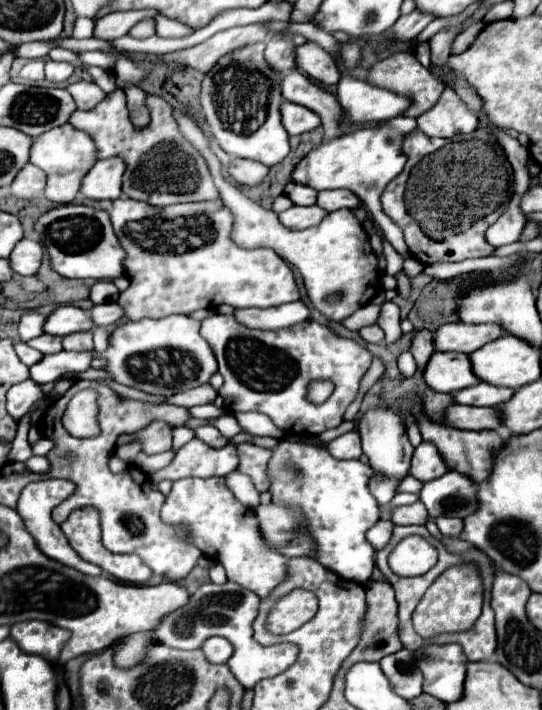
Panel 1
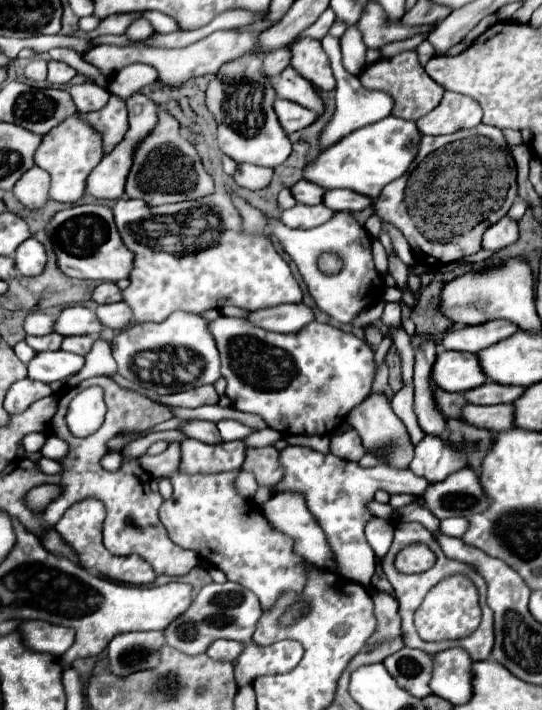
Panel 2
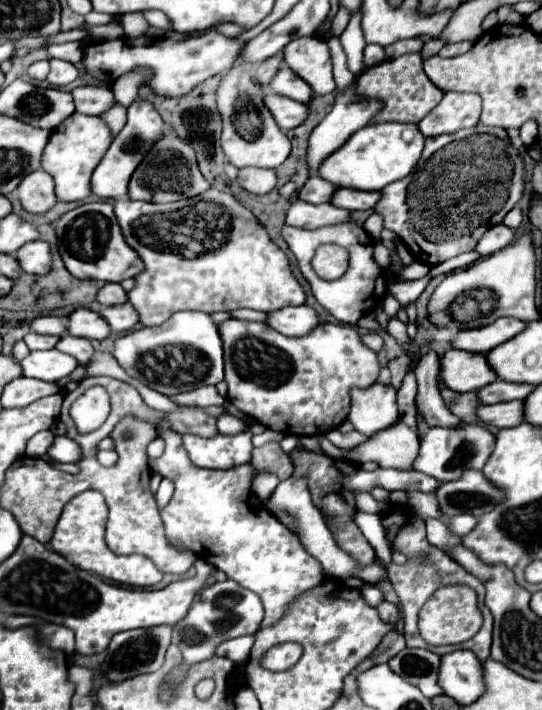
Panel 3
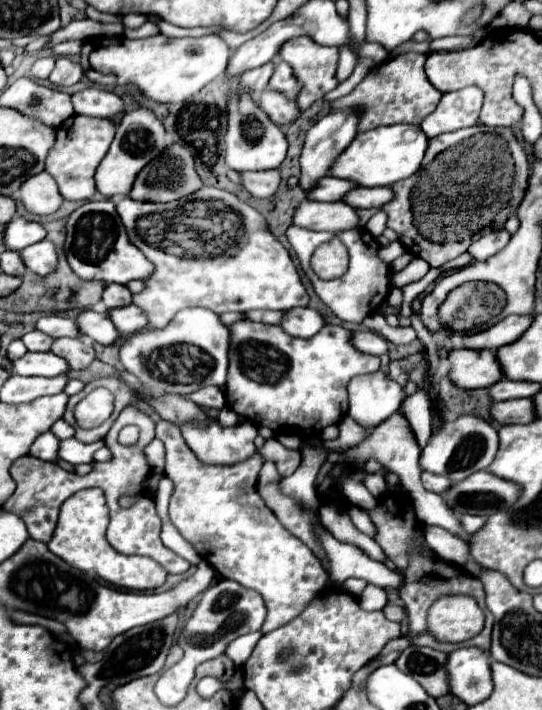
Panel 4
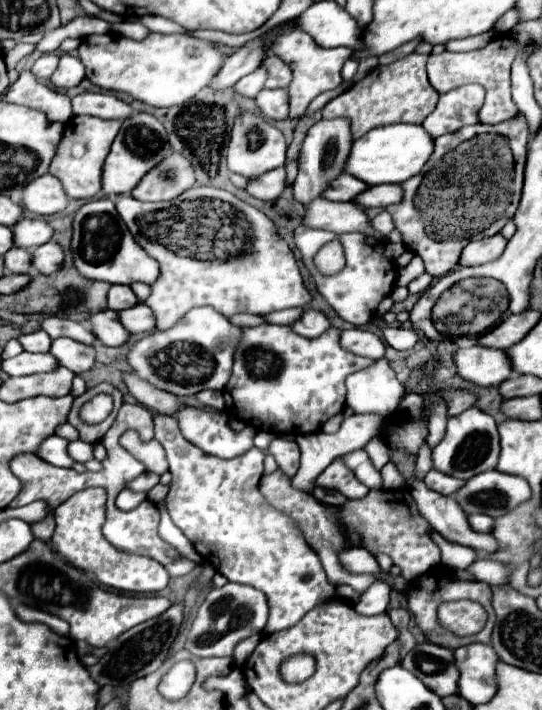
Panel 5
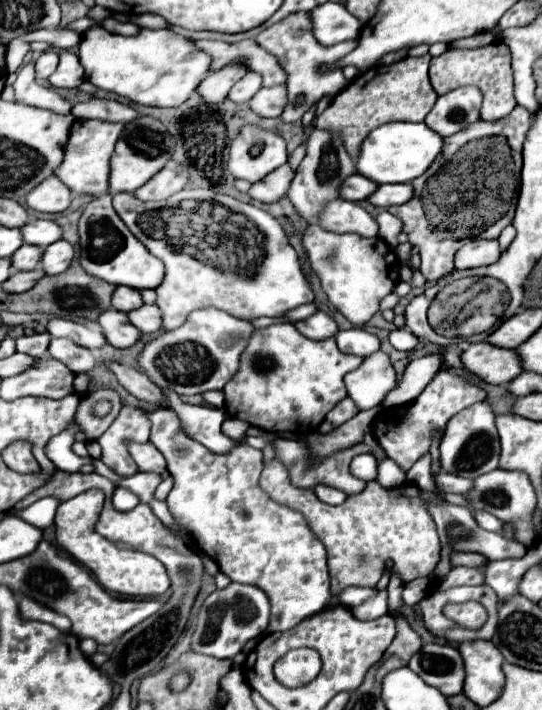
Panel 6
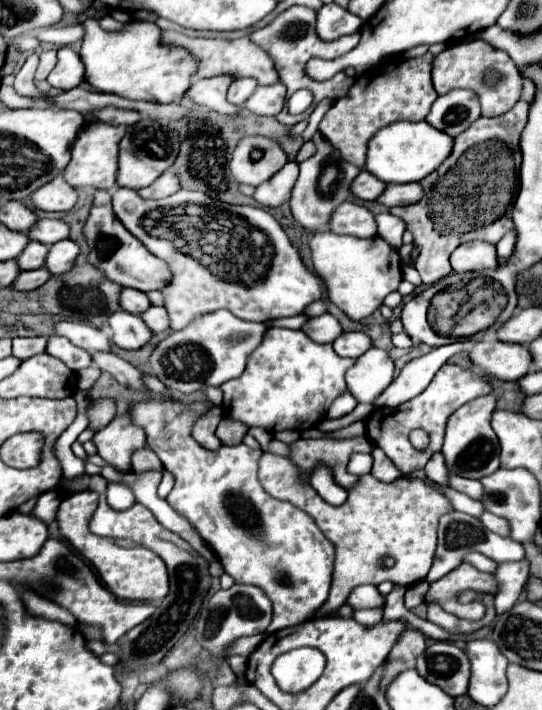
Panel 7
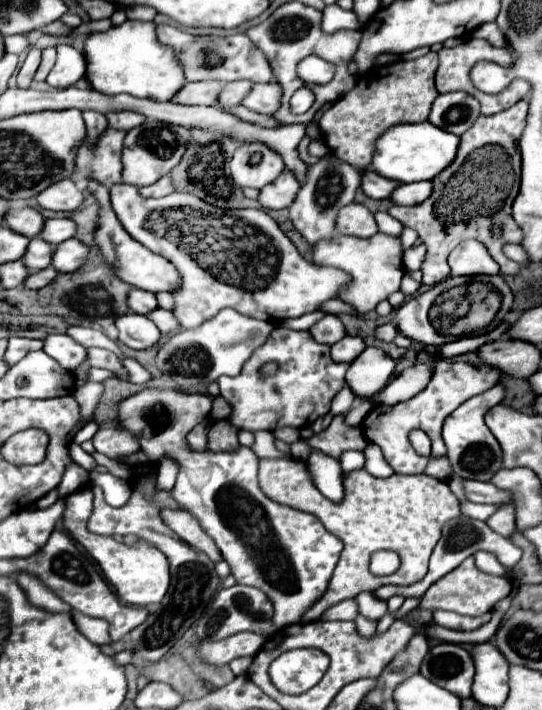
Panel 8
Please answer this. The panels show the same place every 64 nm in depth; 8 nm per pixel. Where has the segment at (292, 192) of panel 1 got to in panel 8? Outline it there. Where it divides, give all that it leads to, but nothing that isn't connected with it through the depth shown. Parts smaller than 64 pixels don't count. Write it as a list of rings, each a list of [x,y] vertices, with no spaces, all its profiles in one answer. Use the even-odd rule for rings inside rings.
[[[364,172],[362,182],[360,182],[360,190],[368,198],[388,198],[392,194],[394,186],[398,186],[398,182],[390,182],[388,178],[382,178],[374,172]]]

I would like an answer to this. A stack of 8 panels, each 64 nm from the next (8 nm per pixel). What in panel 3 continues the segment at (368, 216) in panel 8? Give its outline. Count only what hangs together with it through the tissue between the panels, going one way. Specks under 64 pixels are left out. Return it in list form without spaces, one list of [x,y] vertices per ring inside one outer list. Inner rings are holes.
[[[294,200],[288,208],[286,214],[286,224],[288,226],[296,226],[296,228],[322,228],[322,226],[330,226],[334,222],[346,222],[350,220],[350,212],[330,206],[330,204],[306,204],[302,200]]]

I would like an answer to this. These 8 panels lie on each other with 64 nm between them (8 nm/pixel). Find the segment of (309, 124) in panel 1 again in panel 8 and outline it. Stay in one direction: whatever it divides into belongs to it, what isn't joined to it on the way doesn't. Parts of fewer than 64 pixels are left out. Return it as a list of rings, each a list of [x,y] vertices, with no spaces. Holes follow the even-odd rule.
[[[268,82],[268,84],[254,84],[248,100],[242,100],[242,106],[258,112],[258,114],[266,114],[266,116],[274,116],[276,110],[280,108],[280,100],[282,100],[282,86],[278,86],[278,82]]]

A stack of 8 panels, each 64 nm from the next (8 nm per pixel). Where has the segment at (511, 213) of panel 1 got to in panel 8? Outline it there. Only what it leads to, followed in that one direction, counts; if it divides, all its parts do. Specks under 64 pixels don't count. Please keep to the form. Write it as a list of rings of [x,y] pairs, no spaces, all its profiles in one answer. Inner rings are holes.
[[[464,240],[460,242],[450,258],[448,264],[452,268],[452,276],[476,276],[476,274],[498,274],[498,264],[490,256],[488,248],[478,240]]]

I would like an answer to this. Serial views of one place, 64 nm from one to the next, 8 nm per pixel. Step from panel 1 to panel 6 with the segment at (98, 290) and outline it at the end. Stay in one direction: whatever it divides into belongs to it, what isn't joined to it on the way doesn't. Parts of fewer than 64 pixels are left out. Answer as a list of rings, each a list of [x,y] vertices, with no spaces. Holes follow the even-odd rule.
[[[116,286],[116,290],[112,292],[112,308],[114,310],[130,312],[138,306],[142,306],[142,298],[140,298],[138,290],[134,290],[130,286]]]

